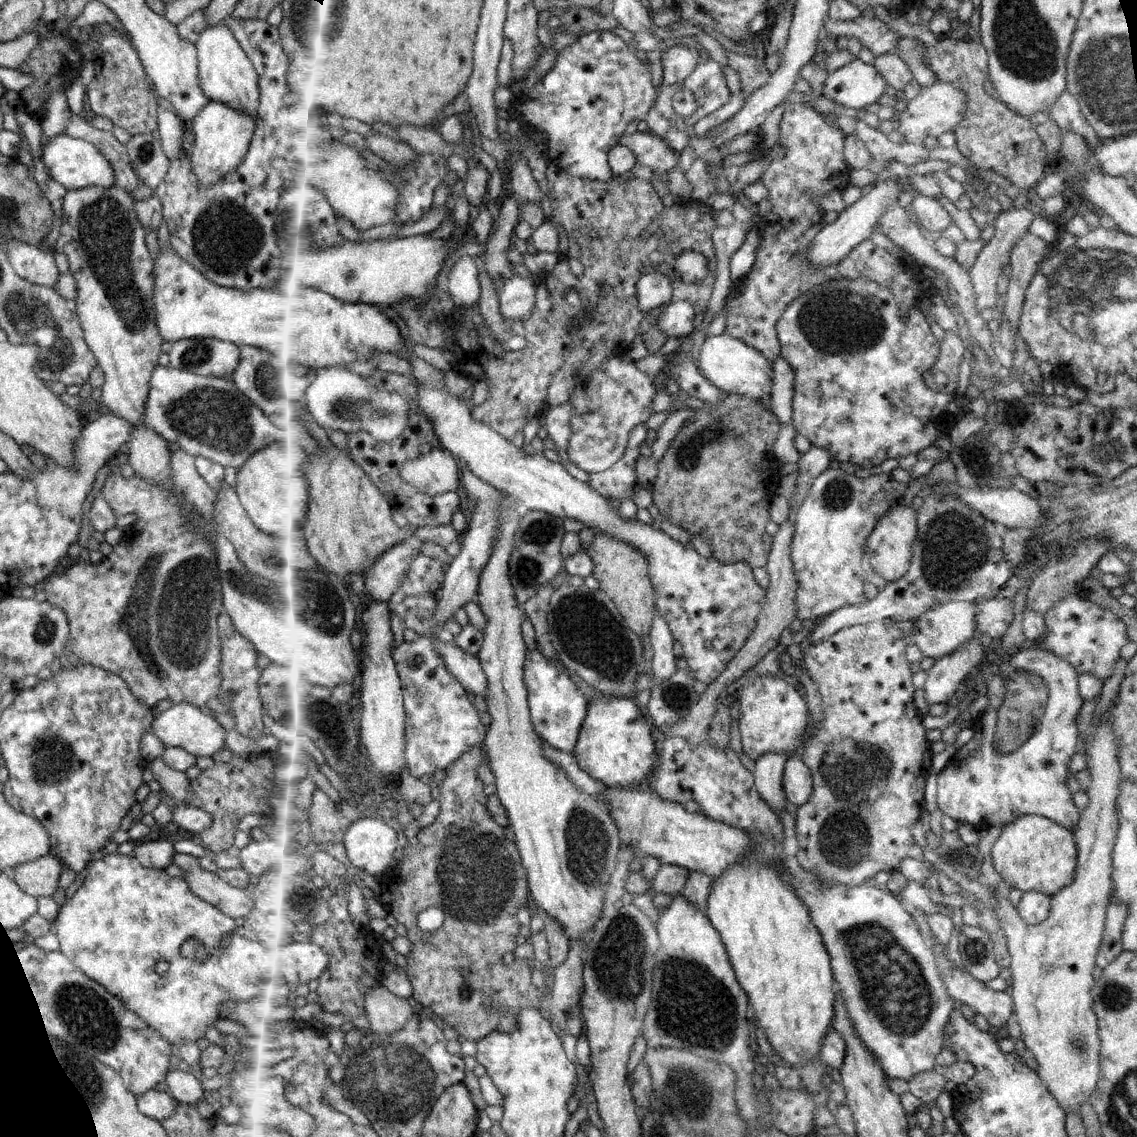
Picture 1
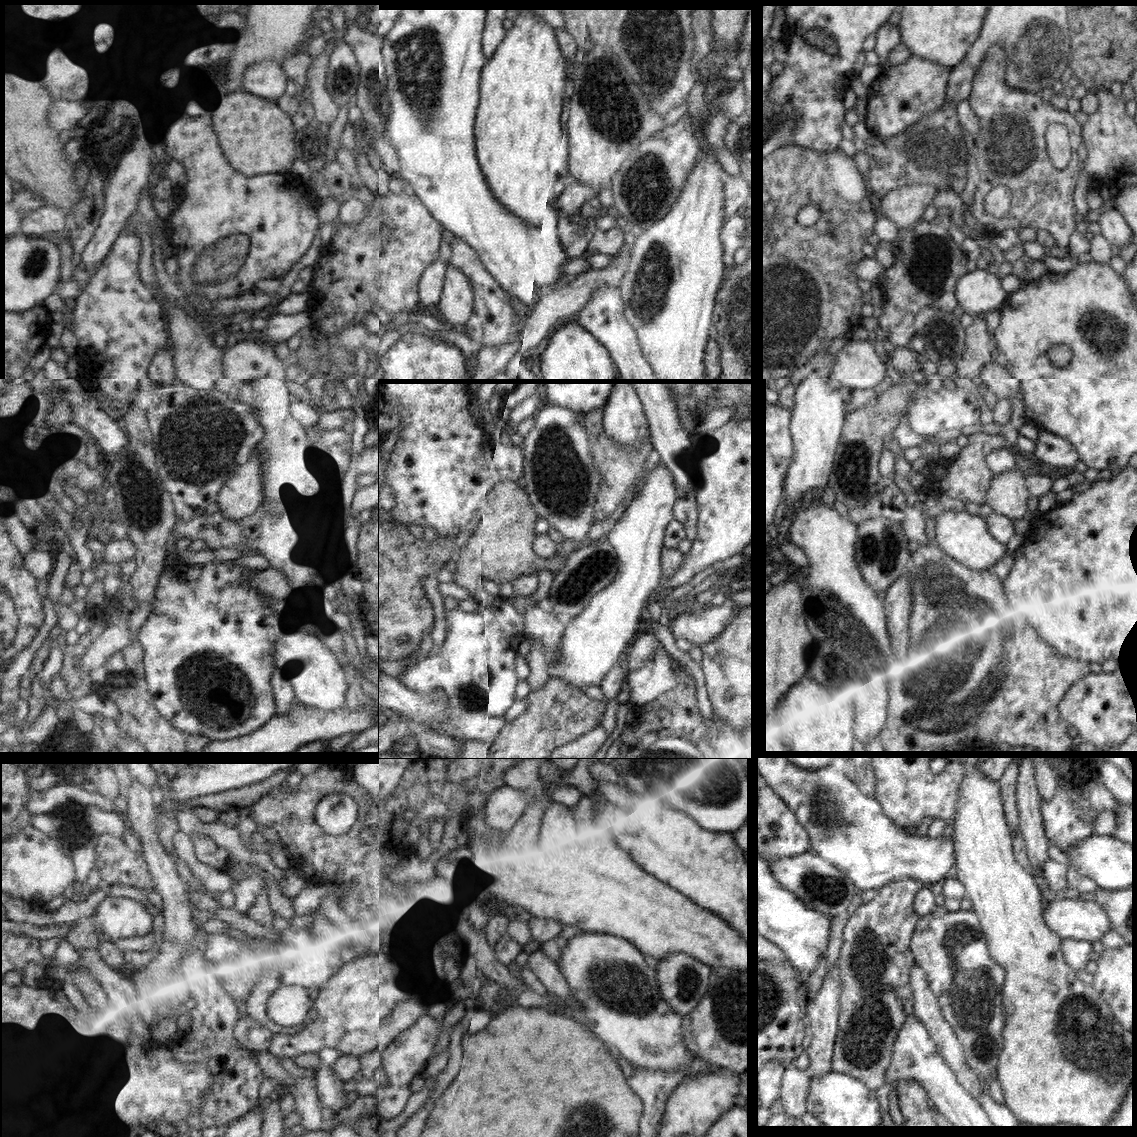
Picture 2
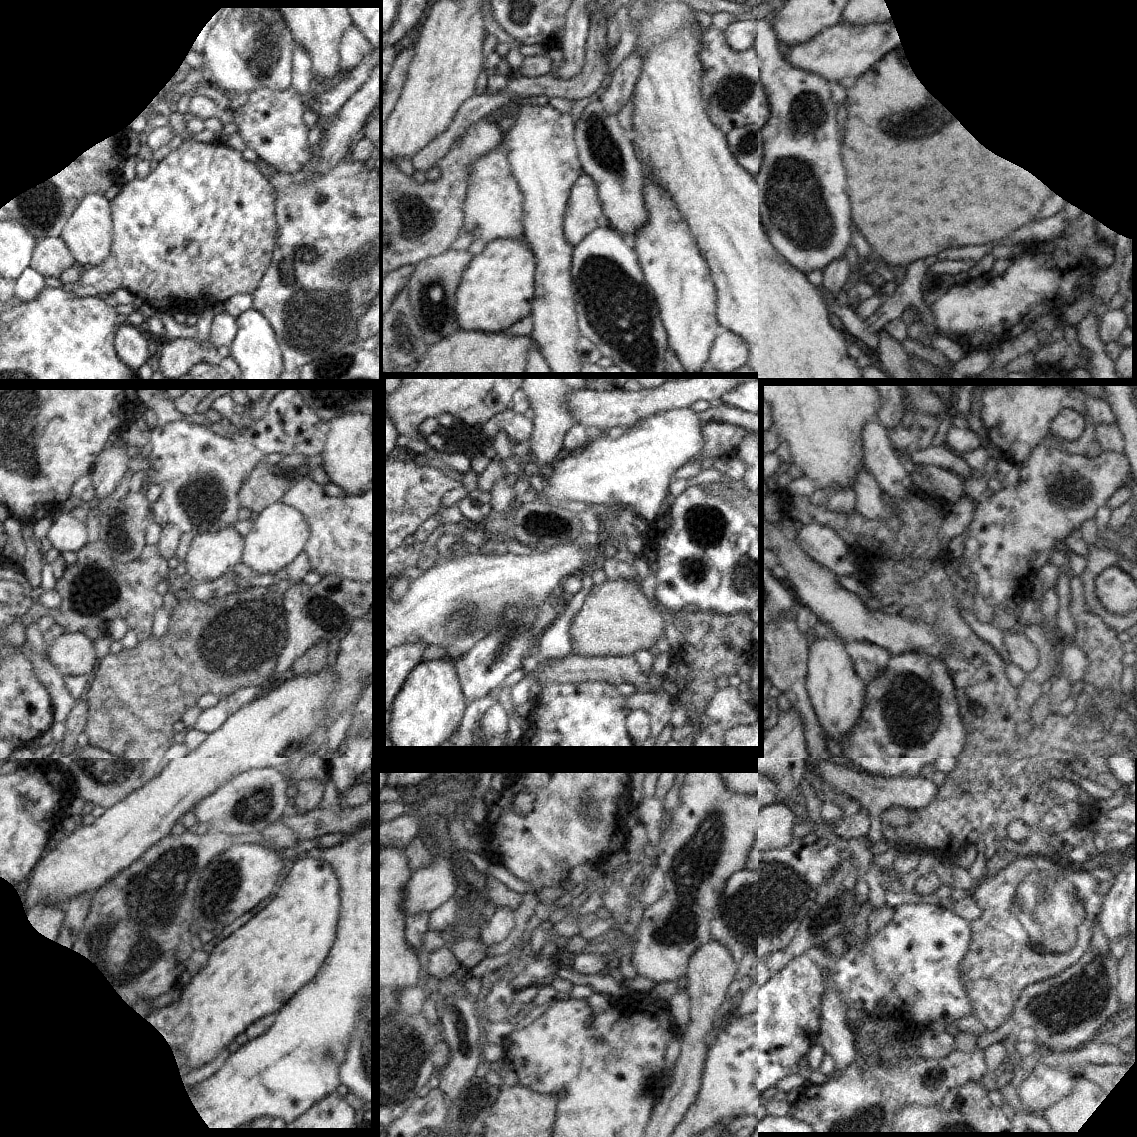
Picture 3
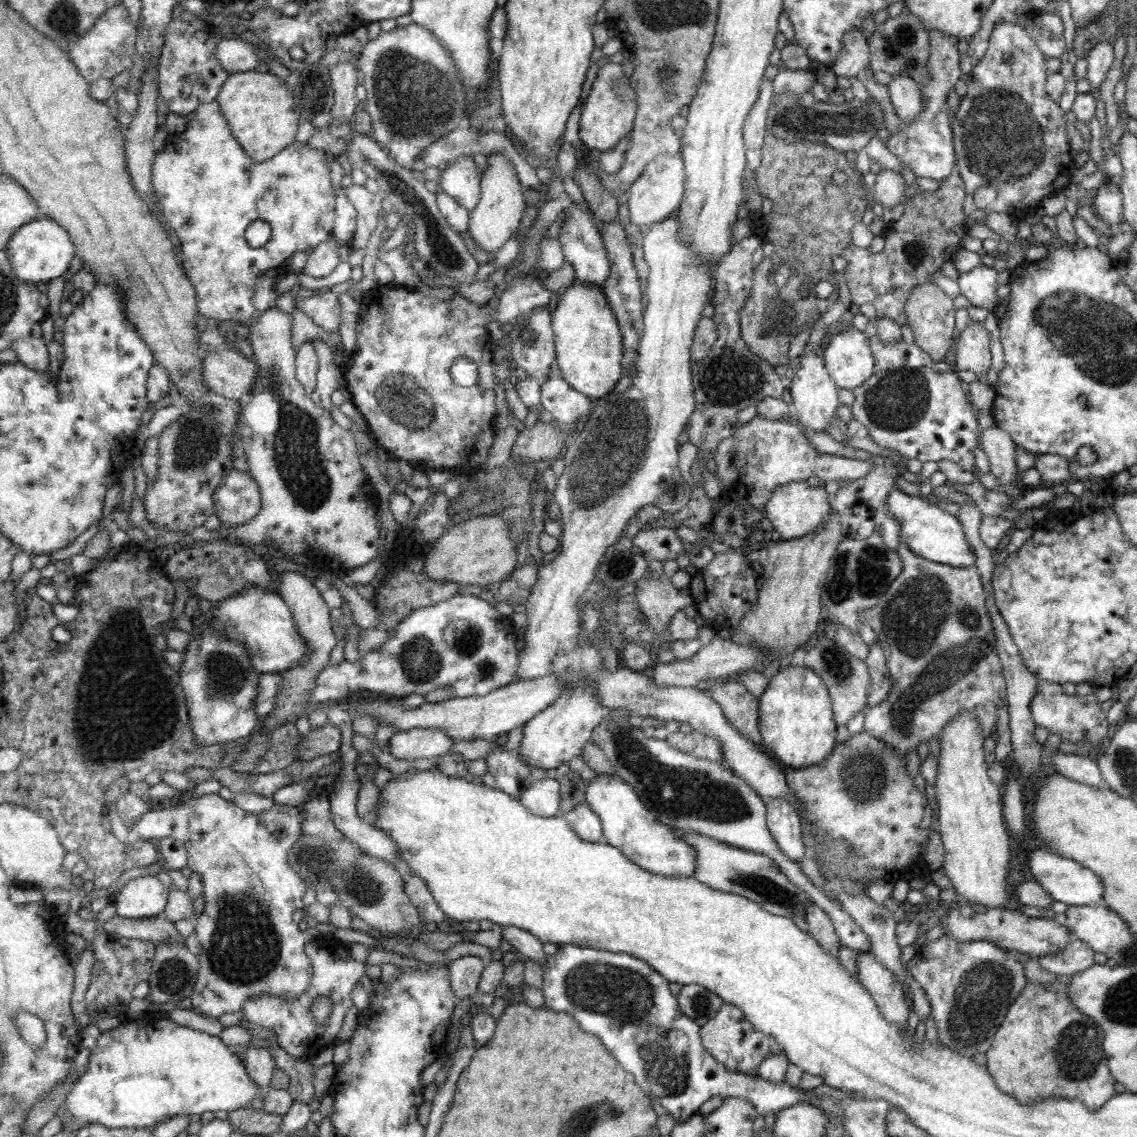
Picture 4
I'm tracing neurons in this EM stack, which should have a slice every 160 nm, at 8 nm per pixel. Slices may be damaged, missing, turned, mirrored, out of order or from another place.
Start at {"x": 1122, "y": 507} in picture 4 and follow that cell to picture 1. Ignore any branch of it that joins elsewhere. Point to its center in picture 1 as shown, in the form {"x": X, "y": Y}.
{"x": 9, "y": 838}

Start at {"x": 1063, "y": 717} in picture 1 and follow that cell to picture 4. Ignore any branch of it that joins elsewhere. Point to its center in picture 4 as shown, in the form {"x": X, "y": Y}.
{"x": 211, "y": 191}

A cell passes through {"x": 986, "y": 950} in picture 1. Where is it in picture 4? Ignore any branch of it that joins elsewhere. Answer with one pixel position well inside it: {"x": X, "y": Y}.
{"x": 345, "y": 84}

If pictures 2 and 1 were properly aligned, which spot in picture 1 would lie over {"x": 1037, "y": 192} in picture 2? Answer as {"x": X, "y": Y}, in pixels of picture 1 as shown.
{"x": 281, "y": 1085}

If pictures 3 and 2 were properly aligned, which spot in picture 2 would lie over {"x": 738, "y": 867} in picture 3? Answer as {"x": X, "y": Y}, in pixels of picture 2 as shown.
{"x": 250, "y": 465}

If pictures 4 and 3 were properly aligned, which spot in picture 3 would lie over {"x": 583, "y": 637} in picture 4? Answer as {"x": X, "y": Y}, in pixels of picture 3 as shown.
{"x": 607, "y": 494}

